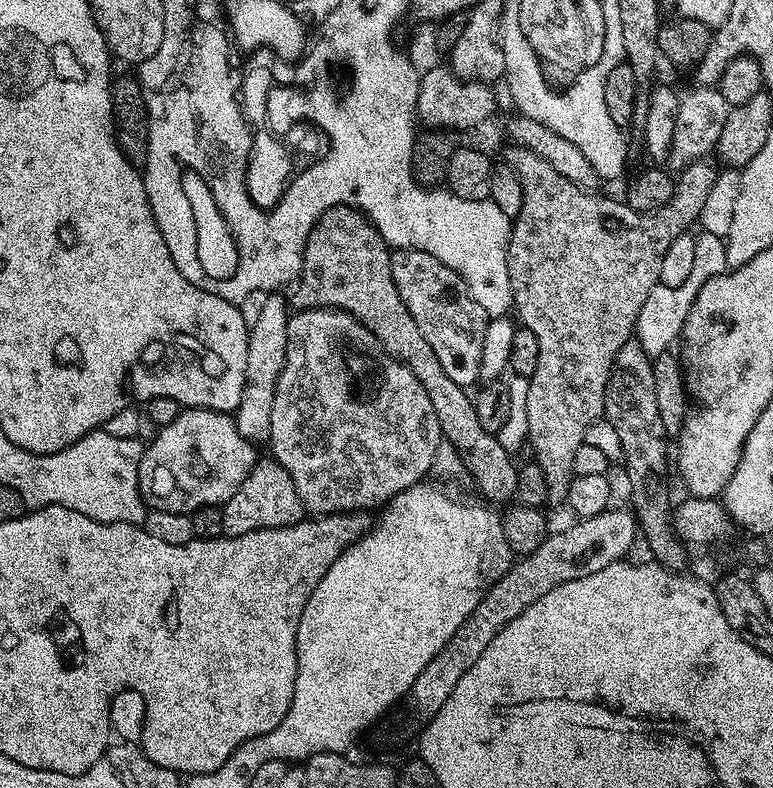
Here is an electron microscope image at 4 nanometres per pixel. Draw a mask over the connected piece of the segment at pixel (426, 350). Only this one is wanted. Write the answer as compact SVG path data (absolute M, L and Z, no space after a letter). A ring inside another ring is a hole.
M344 206L326 210L308 236L299 284L296 300L300 308L336 308L350 314L378 338L393 358L412 371L414 378L422 382L426 394L430 394L434 414L438 414L441 437L454 446L463 471L472 475L473 482L485 496L483 499L493 505L511 501L518 486L517 461L512 461L497 433L482 427L473 397L458 386L458 382L446 378L446 370L442 370L426 338L422 338L418 322L414 322L410 310L406 310L406 302L402 302L402 294L398 294L398 286L394 286L392 252L372 221Z

